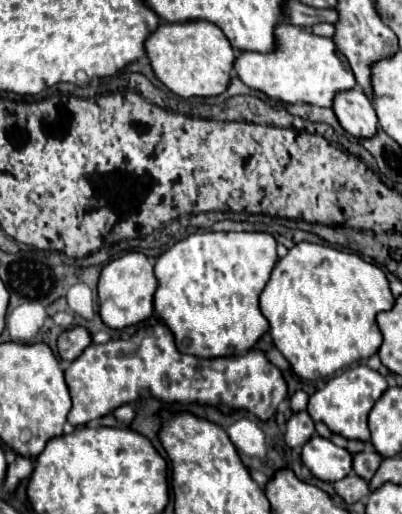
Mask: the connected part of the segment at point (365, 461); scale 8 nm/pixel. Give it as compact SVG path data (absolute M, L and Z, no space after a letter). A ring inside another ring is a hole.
M374 449L360 451L354 455L354 473L360 475L362 479L370 481L374 477L376 469L380 467L380 461L382 461L382 455L376 453Z

